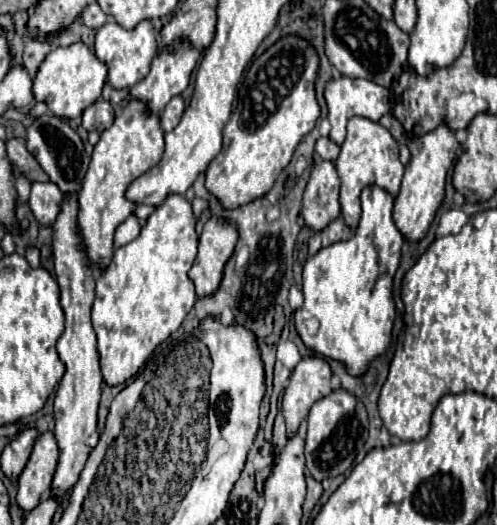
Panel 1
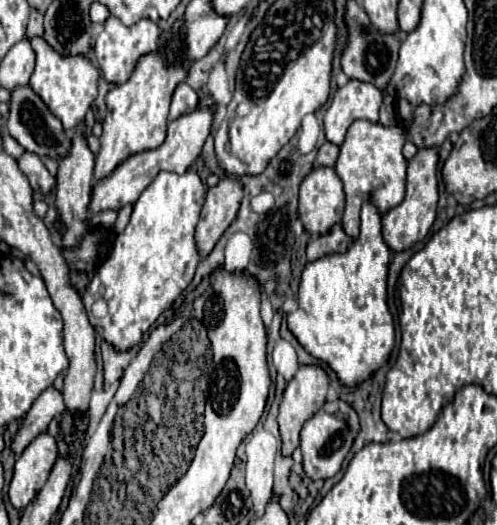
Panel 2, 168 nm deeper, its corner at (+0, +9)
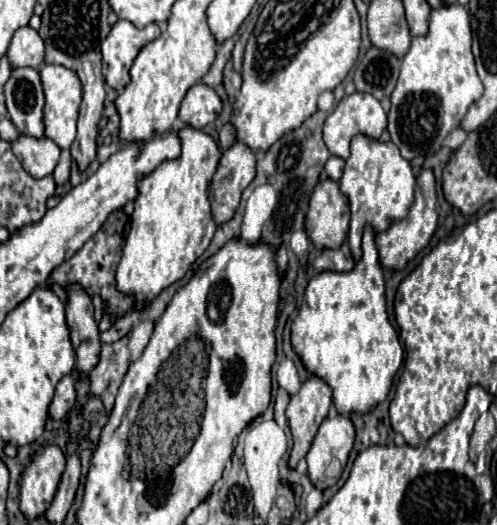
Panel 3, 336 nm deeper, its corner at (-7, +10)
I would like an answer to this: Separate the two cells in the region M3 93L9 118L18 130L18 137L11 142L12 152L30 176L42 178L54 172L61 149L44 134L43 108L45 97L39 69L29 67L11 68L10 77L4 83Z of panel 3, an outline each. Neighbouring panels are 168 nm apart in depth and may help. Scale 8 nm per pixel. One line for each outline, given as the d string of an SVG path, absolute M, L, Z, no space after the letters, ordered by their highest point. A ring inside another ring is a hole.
M11 68L10 77L4 83L3 93L9 118L18 133L44 137L43 108L45 97L39 69Z
M18 133L18 137L11 142L11 148L24 170L37 179L54 172L61 154L57 144L45 135L36 139Z

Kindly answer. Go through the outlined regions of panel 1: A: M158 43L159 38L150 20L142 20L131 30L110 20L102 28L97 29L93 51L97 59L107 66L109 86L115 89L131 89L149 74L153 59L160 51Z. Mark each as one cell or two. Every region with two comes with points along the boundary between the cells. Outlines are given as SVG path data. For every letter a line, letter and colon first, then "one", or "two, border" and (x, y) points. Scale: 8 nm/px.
A: one

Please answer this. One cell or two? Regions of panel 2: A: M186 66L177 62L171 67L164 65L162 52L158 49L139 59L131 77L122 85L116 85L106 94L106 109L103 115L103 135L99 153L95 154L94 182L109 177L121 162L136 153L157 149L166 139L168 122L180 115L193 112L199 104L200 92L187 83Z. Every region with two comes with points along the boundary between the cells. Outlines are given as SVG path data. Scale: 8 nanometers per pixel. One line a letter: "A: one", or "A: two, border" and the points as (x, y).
A: two, border (184, 80), (172, 93), (167, 114), (168, 121)

